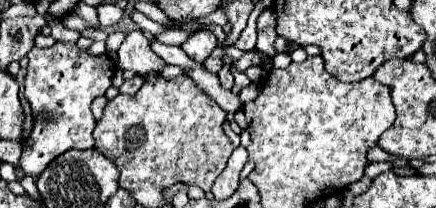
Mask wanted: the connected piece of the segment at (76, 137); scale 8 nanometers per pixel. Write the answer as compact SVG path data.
M55 42L51 48L31 48L25 76L25 98L29 100L35 114L35 128L31 136L25 138L27 150L21 154L21 168L39 176L45 166L59 154L71 148L93 148L93 128L95 118L91 114L91 102L103 96L111 86L115 74L115 62L107 56L89 56L75 44Z

